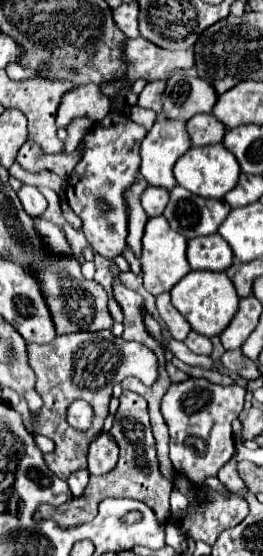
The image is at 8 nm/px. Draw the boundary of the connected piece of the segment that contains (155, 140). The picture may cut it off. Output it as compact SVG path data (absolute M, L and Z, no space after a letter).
M157 118L145 140L141 142L141 168L139 174L149 186L171 190L177 186L173 166L179 156L191 148L185 124L179 120Z

